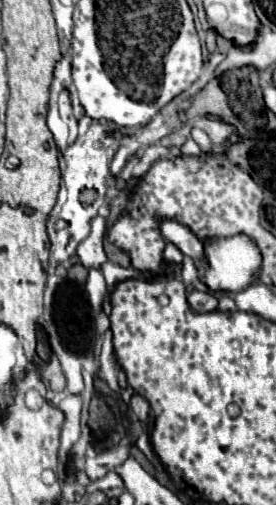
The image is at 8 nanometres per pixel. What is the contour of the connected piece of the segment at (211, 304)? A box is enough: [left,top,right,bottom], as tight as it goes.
[187,291,217,313]

